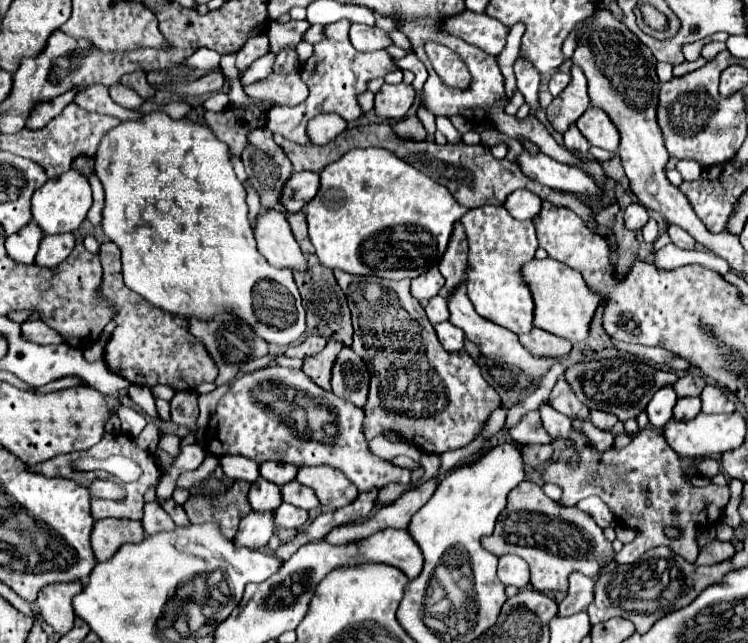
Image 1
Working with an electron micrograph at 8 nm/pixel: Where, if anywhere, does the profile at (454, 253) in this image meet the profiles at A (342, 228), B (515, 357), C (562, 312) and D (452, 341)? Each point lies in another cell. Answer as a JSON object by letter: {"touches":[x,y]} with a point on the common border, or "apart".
{"A":{"touches":[448,241]},"B":{"touches":[456,285]},"C":"apart","D":"apart"}

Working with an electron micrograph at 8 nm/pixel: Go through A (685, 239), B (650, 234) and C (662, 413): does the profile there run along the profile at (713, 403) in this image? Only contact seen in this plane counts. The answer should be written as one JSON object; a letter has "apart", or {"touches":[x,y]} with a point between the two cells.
{"A":"apart","B":"apart","C":"apart"}

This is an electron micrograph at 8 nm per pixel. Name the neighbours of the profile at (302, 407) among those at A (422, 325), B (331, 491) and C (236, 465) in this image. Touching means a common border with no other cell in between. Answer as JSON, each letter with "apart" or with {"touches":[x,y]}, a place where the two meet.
{"A":{"touches":[362,425]},"B":{"touches":[337,469]},"C":{"touches":[241,455]}}

